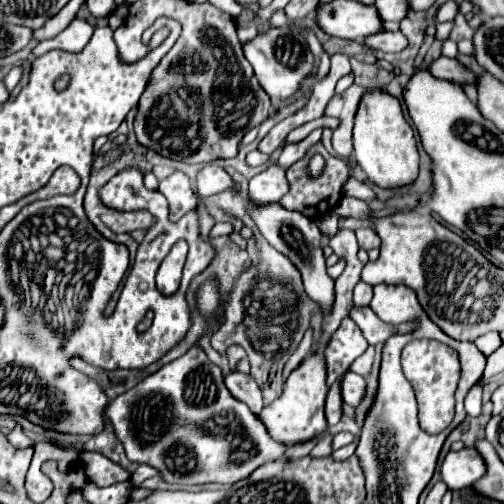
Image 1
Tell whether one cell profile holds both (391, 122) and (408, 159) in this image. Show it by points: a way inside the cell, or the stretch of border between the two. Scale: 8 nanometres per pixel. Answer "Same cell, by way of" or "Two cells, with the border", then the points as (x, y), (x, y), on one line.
Same cell, by way of (400, 141)

